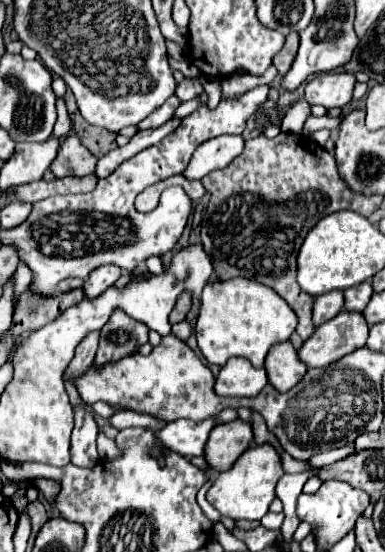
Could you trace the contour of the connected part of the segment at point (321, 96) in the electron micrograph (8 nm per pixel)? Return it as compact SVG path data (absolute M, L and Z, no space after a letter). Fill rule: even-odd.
M322 73L306 85L304 99L310 105L322 105L326 109L344 107L352 99L354 83L352 73Z

